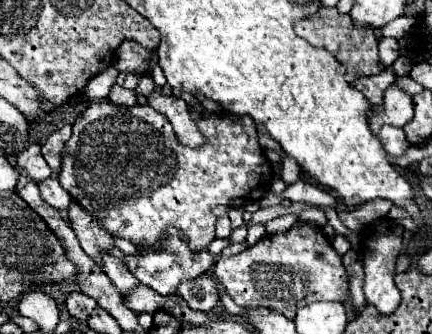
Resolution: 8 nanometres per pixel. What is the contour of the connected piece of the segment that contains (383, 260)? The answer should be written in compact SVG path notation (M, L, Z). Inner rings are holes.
M376 223L376 233L364 233L362 243L362 265L364 265L364 295L370 305L374 305L382 315L390 315L400 305L400 291L394 285L394 265L402 251L404 227L396 223Z

